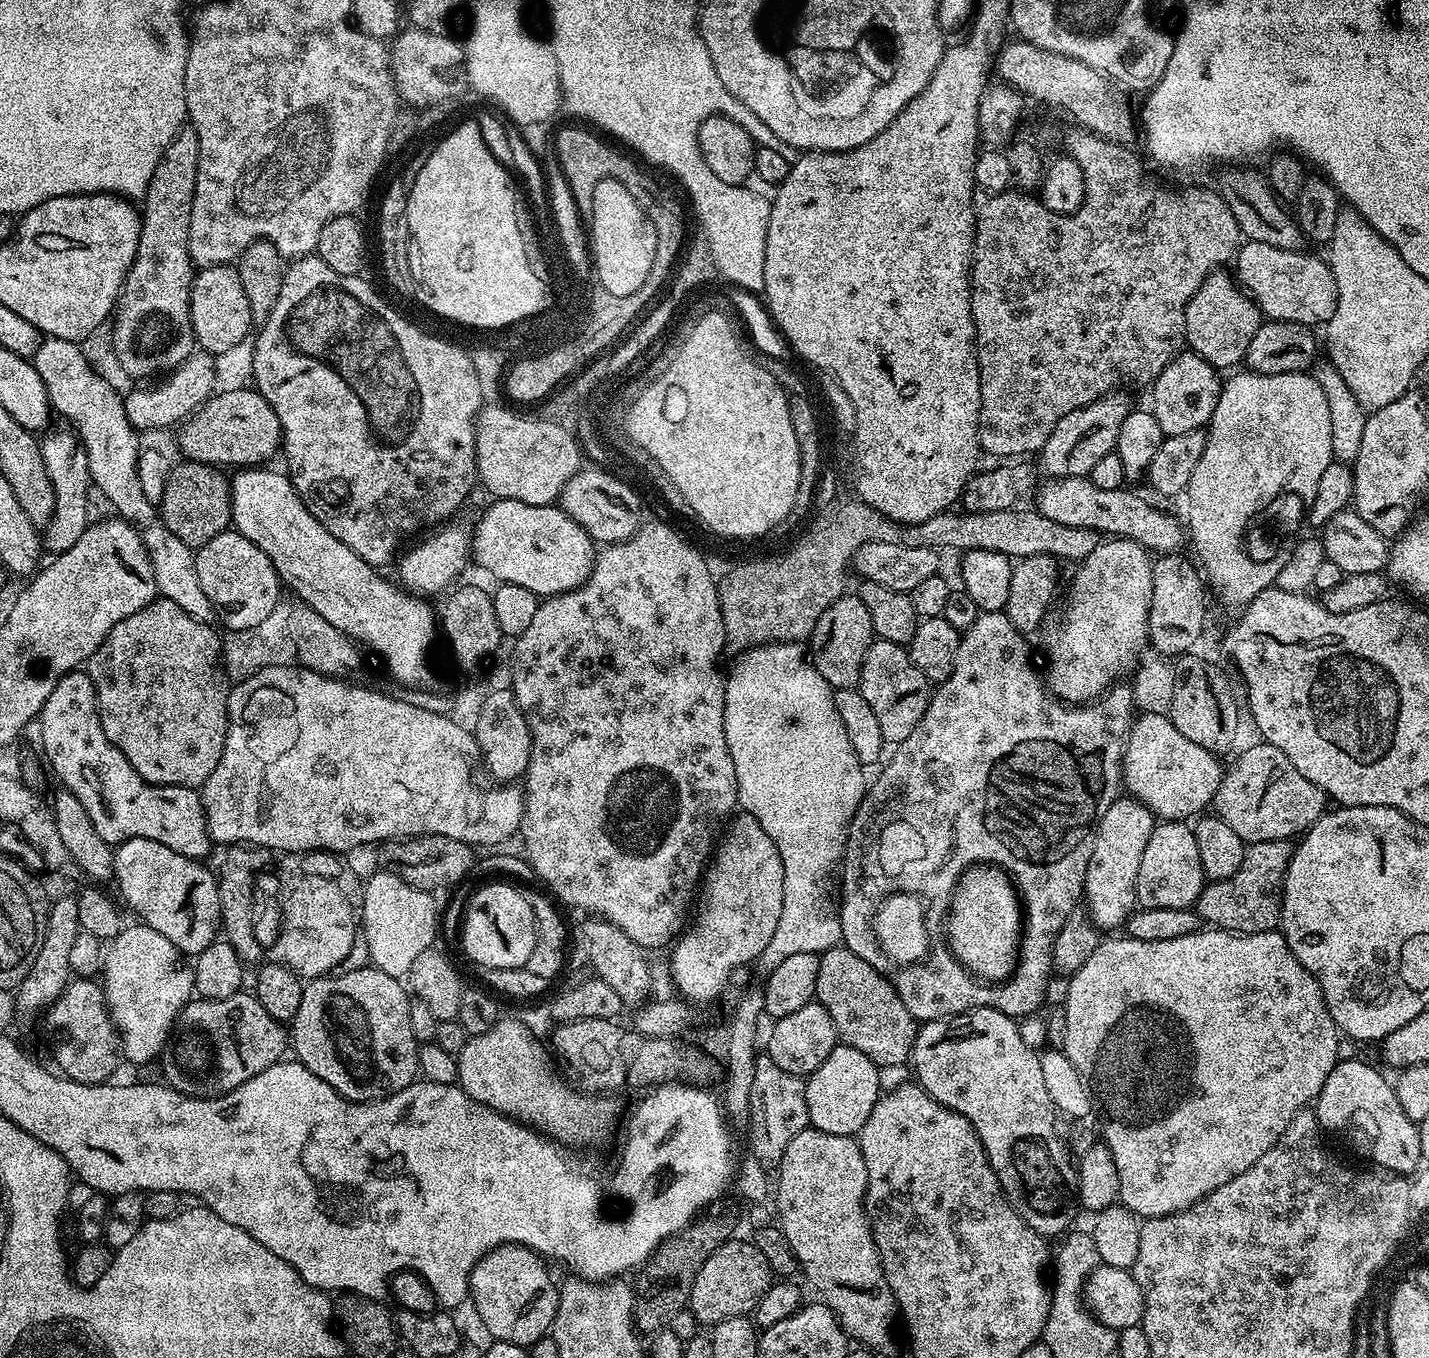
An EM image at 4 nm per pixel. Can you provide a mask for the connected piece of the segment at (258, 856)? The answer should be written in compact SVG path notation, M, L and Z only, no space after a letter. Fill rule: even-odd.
M233 844L227 849L224 861L218 867L218 898L220 899L220 922L223 939L243 960L245 965L256 966L261 963L260 940L256 937L256 924L252 921L252 895L256 892L256 872L268 864L269 849L250 844Z

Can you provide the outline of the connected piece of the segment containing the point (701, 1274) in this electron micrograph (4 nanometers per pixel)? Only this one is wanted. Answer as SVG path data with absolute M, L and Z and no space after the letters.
M731 1238L716 1250L702 1264L694 1279L693 1289L687 1304L697 1325L711 1326L731 1316L748 1316L755 1313L762 1294L774 1282L772 1267L766 1262L755 1243Z

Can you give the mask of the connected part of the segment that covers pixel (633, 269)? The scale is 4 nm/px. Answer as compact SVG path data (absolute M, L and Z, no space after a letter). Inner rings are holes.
M608 179L601 180L594 186L593 220L590 223L590 251L593 265L598 268L596 275L599 287L612 295L634 294L642 282L646 282L646 274L650 274L650 266L654 263L655 230L645 205L634 200L633 195L622 186L621 182Z

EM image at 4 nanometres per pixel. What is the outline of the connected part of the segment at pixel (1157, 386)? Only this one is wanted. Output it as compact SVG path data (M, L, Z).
M1184 350L1169 362L1166 370L1162 370L1162 374L1158 374L1156 380L1152 381L1150 385L1150 391L1152 391L1150 410L1154 414L1154 418L1158 418L1158 426L1162 426L1165 436L1186 434L1190 430L1204 428L1211 421L1216 403L1220 397L1221 387L1221 373L1212 368L1210 362L1206 362L1201 356L1197 356L1195 352Z

